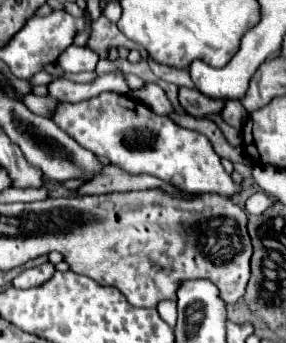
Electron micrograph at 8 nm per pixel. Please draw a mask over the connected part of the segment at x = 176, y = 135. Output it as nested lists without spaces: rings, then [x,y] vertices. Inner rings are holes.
[[[106,91],[80,103],[58,103],[52,121],[58,123],[60,129],[68,131],[68,135],[72,135],[82,147],[106,157],[112,165],[132,175],[148,173],[188,193],[218,193],[232,197],[240,191],[224,171],[208,137],[192,129],[176,127],[174,119],[156,115],[128,95]]]

